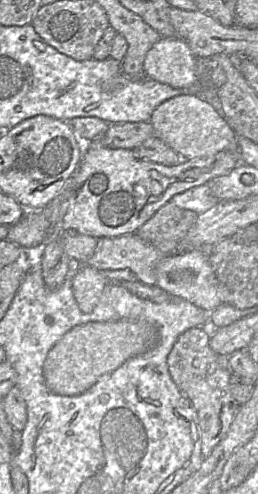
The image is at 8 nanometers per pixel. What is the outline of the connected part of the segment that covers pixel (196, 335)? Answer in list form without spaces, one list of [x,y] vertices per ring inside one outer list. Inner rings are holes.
[[[210,325],[188,329],[178,337],[167,358],[172,380],[196,410],[203,458],[226,436],[240,408],[230,390],[232,372],[228,356],[217,355],[209,346],[209,336],[214,329]]]

